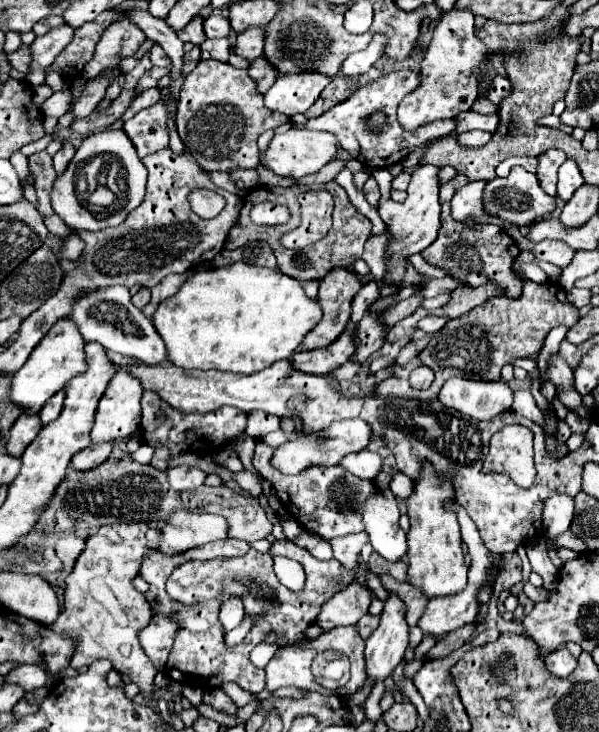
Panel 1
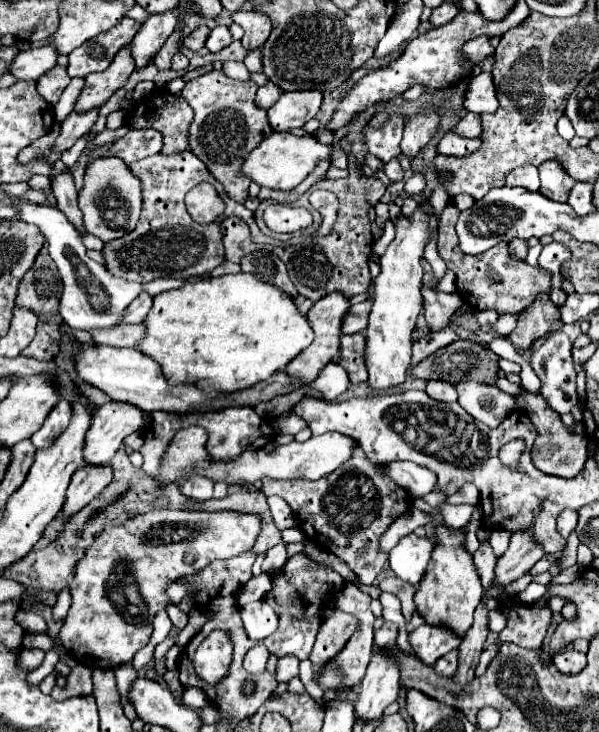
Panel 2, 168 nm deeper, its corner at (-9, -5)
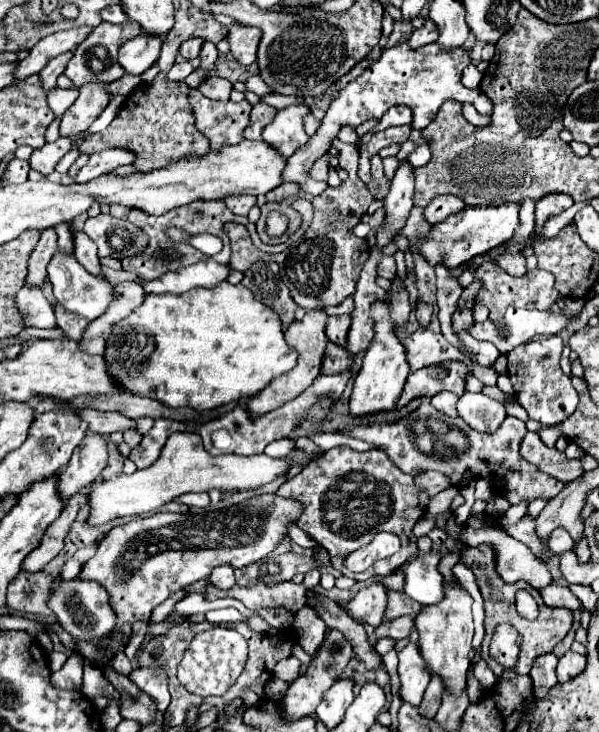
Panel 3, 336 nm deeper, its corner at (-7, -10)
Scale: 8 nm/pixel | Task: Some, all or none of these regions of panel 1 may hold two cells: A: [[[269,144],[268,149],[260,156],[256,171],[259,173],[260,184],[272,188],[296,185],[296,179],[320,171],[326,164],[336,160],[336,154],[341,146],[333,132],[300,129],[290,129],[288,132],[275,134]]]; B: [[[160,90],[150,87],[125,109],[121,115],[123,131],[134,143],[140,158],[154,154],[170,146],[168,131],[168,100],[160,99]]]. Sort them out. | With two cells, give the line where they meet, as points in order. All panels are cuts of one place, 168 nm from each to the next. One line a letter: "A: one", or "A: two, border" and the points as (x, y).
A: two, border (260, 163), (278, 175), (288, 175), (296, 178)
B: two, border (160, 100), (158, 99), (151, 105), (140, 109), (123, 122)

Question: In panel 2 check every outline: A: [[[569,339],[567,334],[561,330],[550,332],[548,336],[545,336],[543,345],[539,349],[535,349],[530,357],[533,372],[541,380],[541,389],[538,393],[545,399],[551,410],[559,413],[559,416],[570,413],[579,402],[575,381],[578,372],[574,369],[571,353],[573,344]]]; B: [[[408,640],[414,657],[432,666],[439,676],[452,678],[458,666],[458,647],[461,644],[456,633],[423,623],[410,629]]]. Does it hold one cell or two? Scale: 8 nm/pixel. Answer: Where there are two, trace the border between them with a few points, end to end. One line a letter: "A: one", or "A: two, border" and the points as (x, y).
A: one
B: two, border (457, 649), (454, 648), (443, 654), (432, 666)

